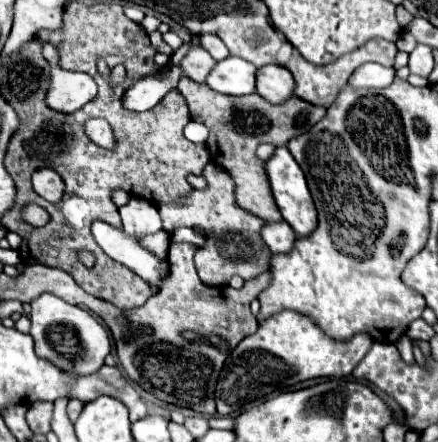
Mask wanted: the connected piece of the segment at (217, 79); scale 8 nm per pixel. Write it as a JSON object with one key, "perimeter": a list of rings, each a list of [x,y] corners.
{"perimeter":[[[240,57],[220,61],[208,75],[206,83],[226,95],[252,95],[256,93],[256,67]]]}

